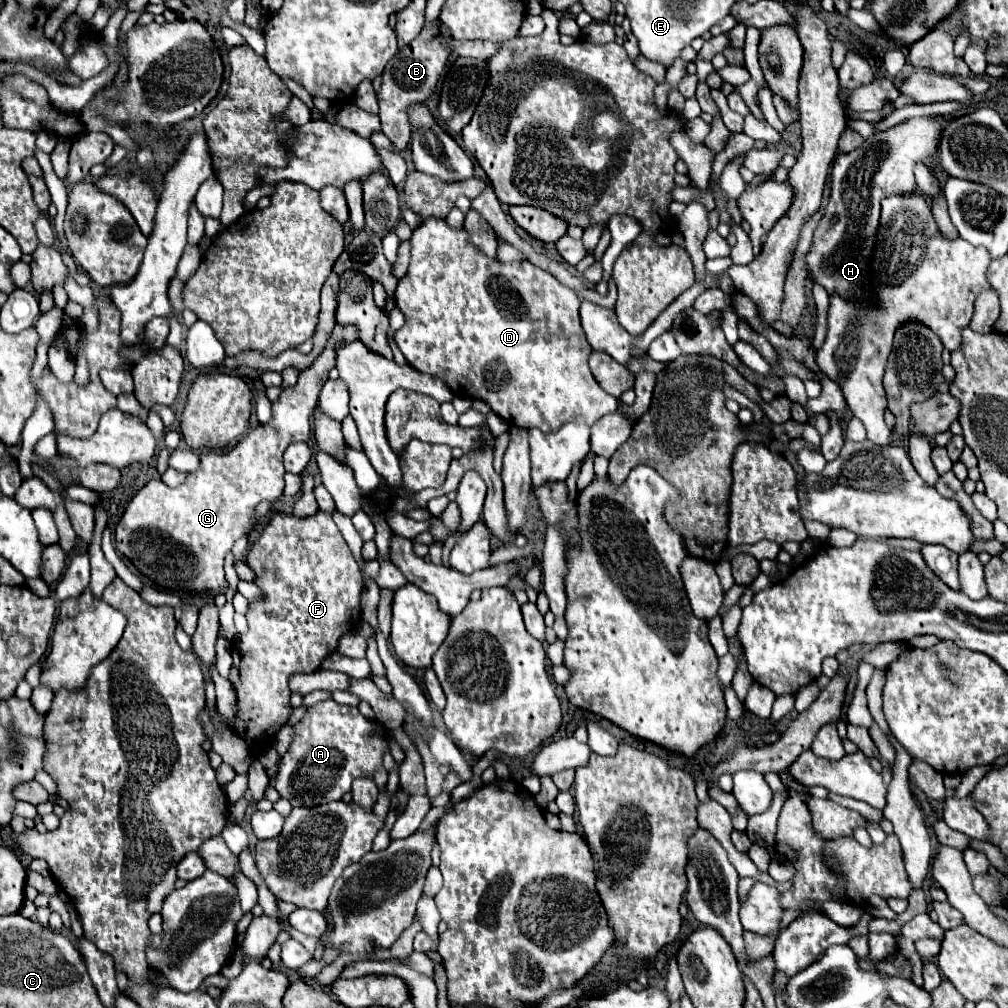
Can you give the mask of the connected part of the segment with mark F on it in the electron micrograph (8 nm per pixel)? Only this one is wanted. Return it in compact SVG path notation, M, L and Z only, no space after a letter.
M316 512L308 518L296 518L286 514L276 514L270 524L264 528L262 536L256 540L256 544L250 548L246 562L258 572L256 584L264 592L264 600L252 602L250 610L246 614L248 620L248 634L240 638L242 644L238 644L240 658L234 662L234 676L232 686L238 698L238 716L236 722L228 724L236 734L240 734L250 748L260 746L258 742L268 740L262 738L266 734L266 726L284 724L292 710L278 710L288 708L288 678L296 672L310 674L316 672L326 656L330 656L336 650L336 644L342 634L352 630L354 620L360 618L360 596L364 590L362 574L358 568L358 562L352 556L350 546L342 538L340 530L336 528L332 514Z

